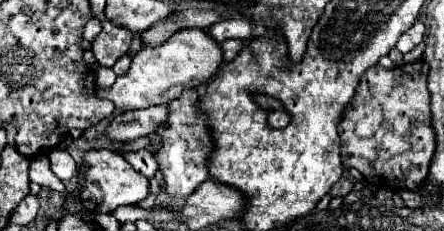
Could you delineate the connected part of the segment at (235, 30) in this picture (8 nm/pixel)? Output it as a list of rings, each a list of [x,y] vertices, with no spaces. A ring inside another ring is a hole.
[[[237,17],[237,19],[223,19],[215,25],[209,27],[209,35],[221,43],[225,39],[231,39],[231,37],[237,37],[237,39],[251,39],[253,37],[253,29],[251,29],[251,23],[245,19],[245,17]]]

